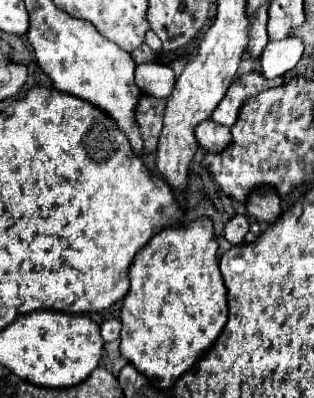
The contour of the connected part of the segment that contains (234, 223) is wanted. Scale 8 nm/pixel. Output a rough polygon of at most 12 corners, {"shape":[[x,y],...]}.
{"shape":[[246,215],[232,217],[224,235],[232,245],[240,245],[248,233]]}

